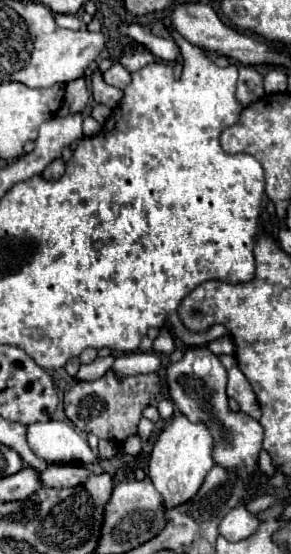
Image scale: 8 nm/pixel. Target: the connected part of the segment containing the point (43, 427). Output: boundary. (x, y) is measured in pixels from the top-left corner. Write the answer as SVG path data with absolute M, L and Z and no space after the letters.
M36 421L34 425L26 427L26 437L32 453L48 463L98 463L88 441L84 441L64 421Z

